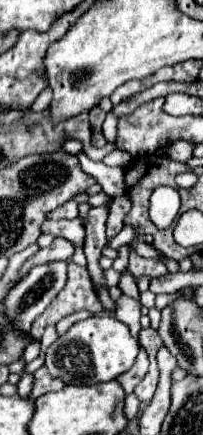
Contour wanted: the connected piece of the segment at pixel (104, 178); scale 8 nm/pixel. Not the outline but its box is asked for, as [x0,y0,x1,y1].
[78,151,124,197]

